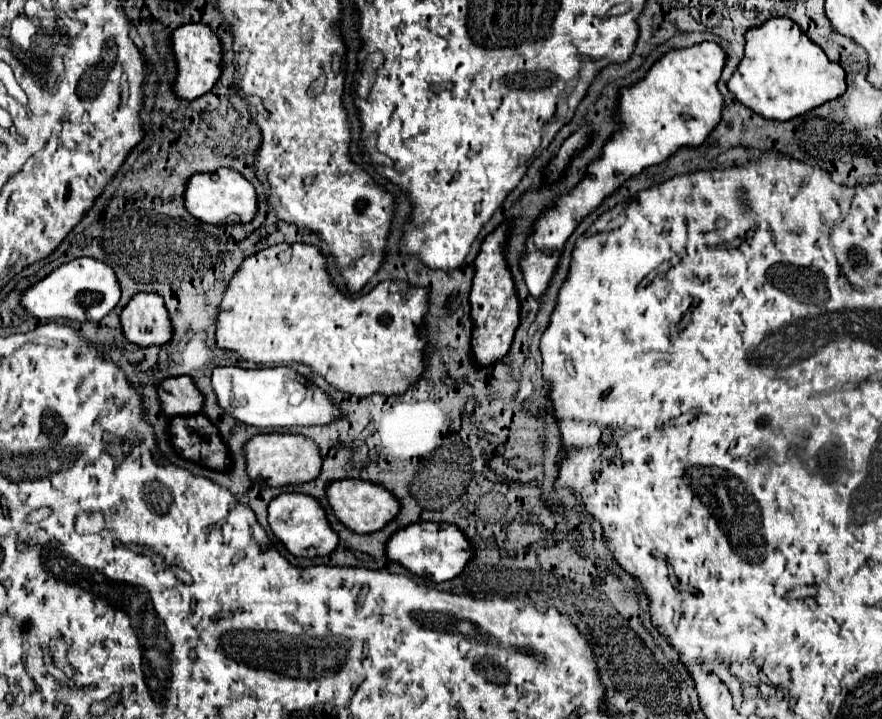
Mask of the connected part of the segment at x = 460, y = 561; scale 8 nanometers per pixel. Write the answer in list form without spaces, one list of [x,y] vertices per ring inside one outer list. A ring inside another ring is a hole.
[[[417,522],[409,524],[401,530],[397,530],[387,542],[385,542],[385,554],[387,560],[393,564],[403,566],[417,578],[429,580],[429,582],[447,582],[461,574],[469,558],[473,558],[473,550],[469,546],[469,540],[461,534],[461,530],[455,524],[437,524],[437,522]]]

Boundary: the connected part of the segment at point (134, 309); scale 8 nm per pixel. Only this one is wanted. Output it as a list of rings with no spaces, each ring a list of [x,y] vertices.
[[[135,294],[121,310],[119,320],[125,338],[141,348],[165,344],[171,338],[171,320],[157,294]]]

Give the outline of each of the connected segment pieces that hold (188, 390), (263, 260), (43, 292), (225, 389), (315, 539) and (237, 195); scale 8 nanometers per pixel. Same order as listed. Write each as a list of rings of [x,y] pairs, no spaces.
[[[189,376],[165,378],[157,386],[161,408],[167,416],[189,416],[201,410],[203,396]]]
[[[277,244],[253,256],[247,256],[229,280],[223,300],[217,310],[215,340],[221,350],[239,354],[257,364],[301,362],[317,372],[337,392],[351,396],[369,396],[373,392],[405,392],[411,382],[423,372],[423,338],[417,330],[425,312],[427,290],[409,286],[407,282],[379,282],[371,292],[359,298],[343,296],[329,280],[325,258],[317,246],[311,244]]]
[[[75,258],[67,264],[61,264],[57,270],[47,274],[43,280],[35,282],[21,292],[21,306],[25,312],[37,320],[49,318],[67,318],[79,322],[99,322],[109,314],[119,302],[119,282],[111,266],[93,260],[93,258]]]
[[[219,366],[211,374],[213,390],[221,410],[249,426],[257,428],[283,428],[283,426],[311,426],[339,418],[337,406],[325,394],[307,384],[293,368],[255,368],[245,370],[237,366]]]
[[[281,494],[269,504],[267,514],[273,534],[283,542],[283,546],[297,558],[317,558],[327,556],[337,546],[337,534],[331,530],[323,508],[319,502],[307,494]]]
[[[221,168],[213,174],[193,174],[185,184],[183,204],[193,218],[207,224],[245,224],[257,212],[257,196],[251,182],[247,182],[239,172]]]

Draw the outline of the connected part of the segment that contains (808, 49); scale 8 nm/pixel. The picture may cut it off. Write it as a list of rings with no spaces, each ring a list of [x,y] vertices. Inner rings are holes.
[[[769,18],[763,26],[745,32],[745,56],[727,88],[753,112],[773,120],[791,120],[823,102],[839,98],[847,86],[843,68],[831,62],[821,46],[811,42],[793,20]]]

